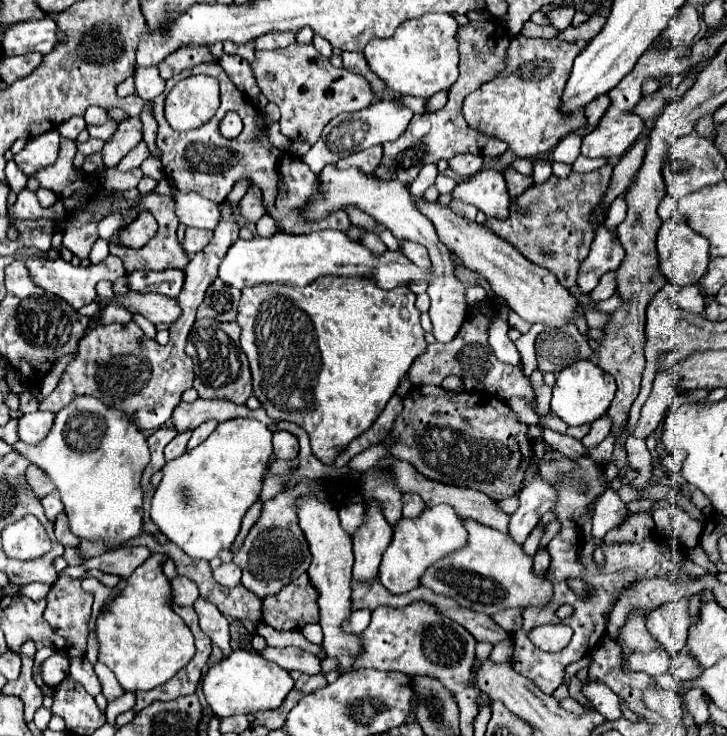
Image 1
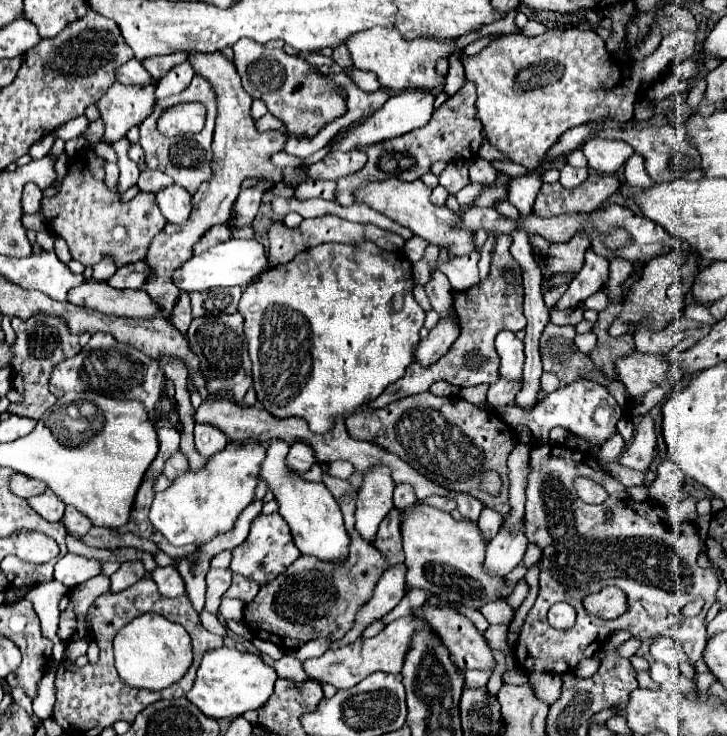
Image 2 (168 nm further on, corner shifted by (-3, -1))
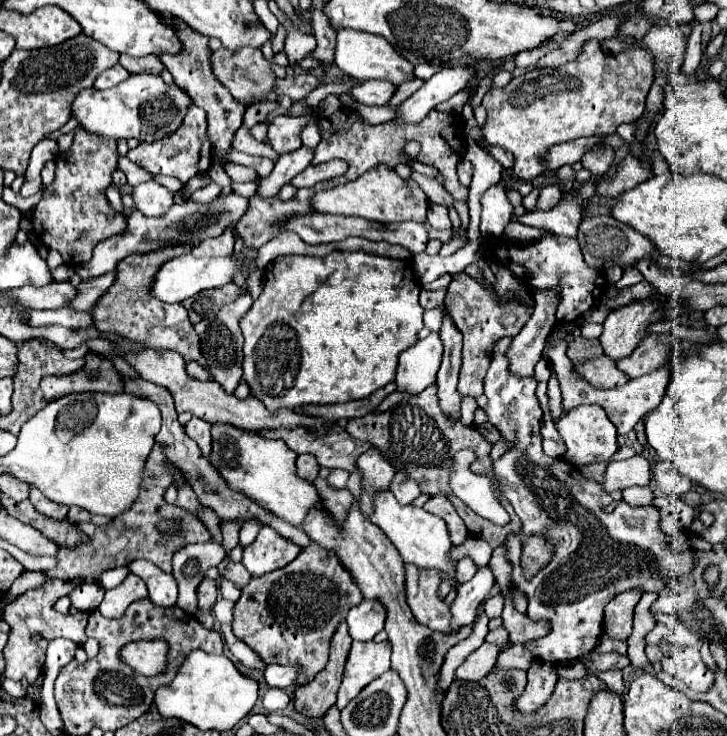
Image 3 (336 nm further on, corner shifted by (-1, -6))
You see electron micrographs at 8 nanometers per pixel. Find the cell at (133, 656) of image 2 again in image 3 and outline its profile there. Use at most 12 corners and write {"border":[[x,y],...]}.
{"border":[[163,639],[129,643],[121,659],[141,675],[167,665]]}

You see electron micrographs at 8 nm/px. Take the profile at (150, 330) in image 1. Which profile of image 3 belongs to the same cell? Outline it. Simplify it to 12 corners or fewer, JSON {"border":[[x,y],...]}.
{"border":[[208,507],[198,517],[208,528],[210,541],[221,543],[220,519]]}

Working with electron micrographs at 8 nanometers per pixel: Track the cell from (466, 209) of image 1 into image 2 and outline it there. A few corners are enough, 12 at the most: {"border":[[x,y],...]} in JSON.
{"border":[[507,184],[486,186],[472,207],[493,207],[507,200]]}

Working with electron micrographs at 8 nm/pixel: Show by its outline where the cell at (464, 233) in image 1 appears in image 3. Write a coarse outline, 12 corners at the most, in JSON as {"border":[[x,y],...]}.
{"border":[[377,165],[315,193],[317,213],[427,221],[421,187]]}

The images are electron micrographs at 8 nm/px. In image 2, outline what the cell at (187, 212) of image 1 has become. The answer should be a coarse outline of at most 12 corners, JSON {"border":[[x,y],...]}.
{"border":[[183,186],[157,192],[157,204],[171,224],[191,216],[193,196]]}

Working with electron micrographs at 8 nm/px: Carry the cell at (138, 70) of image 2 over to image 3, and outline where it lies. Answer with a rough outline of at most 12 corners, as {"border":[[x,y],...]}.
{"border":[[117,63],[95,79],[95,89],[119,85],[129,71]]}

